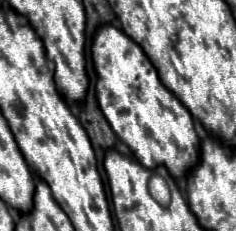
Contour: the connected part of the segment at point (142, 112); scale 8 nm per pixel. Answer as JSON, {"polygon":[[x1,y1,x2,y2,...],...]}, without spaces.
{"polygon":[[101,26,93,38,93,66,97,72,99,106,115,130,129,146,135,160,145,168,165,166,173,178,185,178,185,170,201,154,199,134,189,110,161,84,157,70,125,32,113,26]]}

